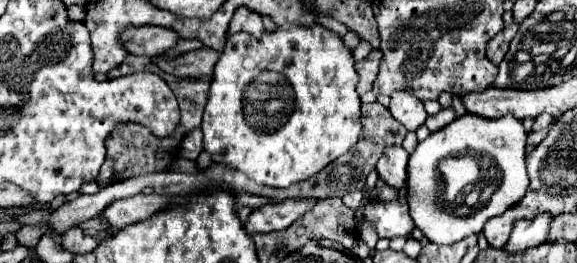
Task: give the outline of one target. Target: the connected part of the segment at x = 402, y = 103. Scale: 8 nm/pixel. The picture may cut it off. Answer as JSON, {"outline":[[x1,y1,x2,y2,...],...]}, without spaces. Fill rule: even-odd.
{"outline":[[394,91,390,97,392,117,398,119,406,129,416,131,416,127,426,121,428,113,424,111,424,103,420,103,420,99,416,99,410,91]]}

